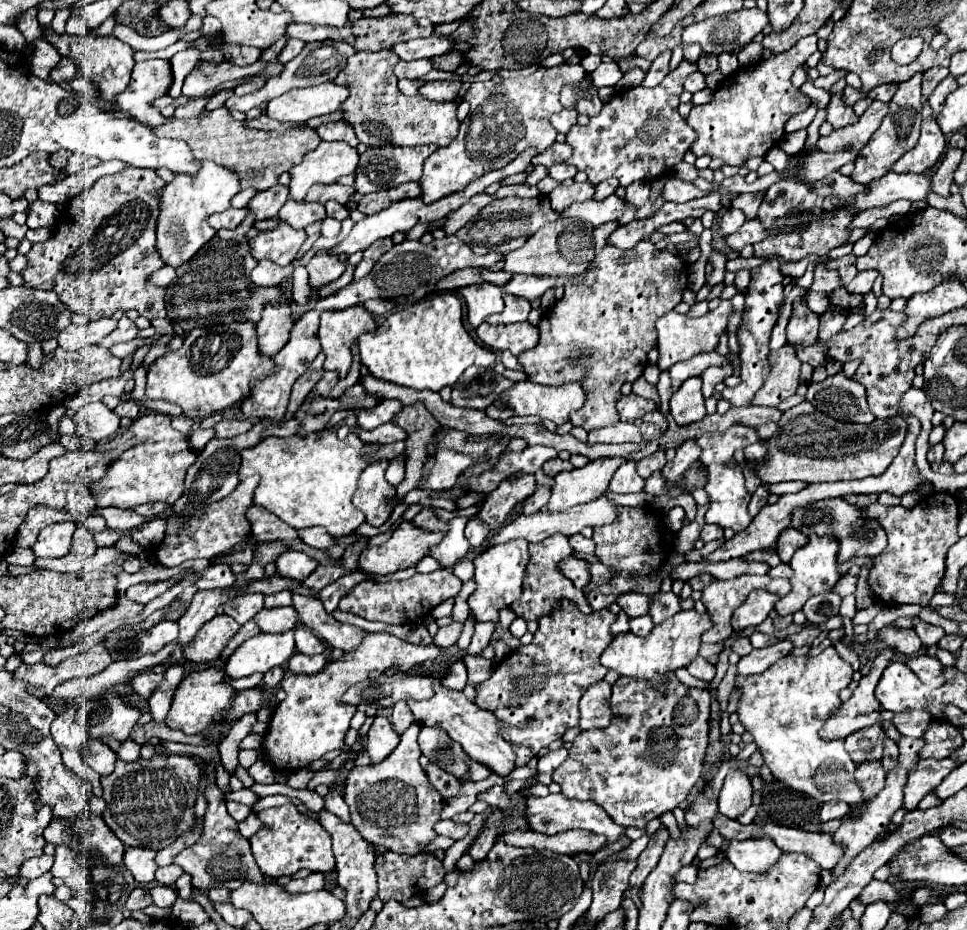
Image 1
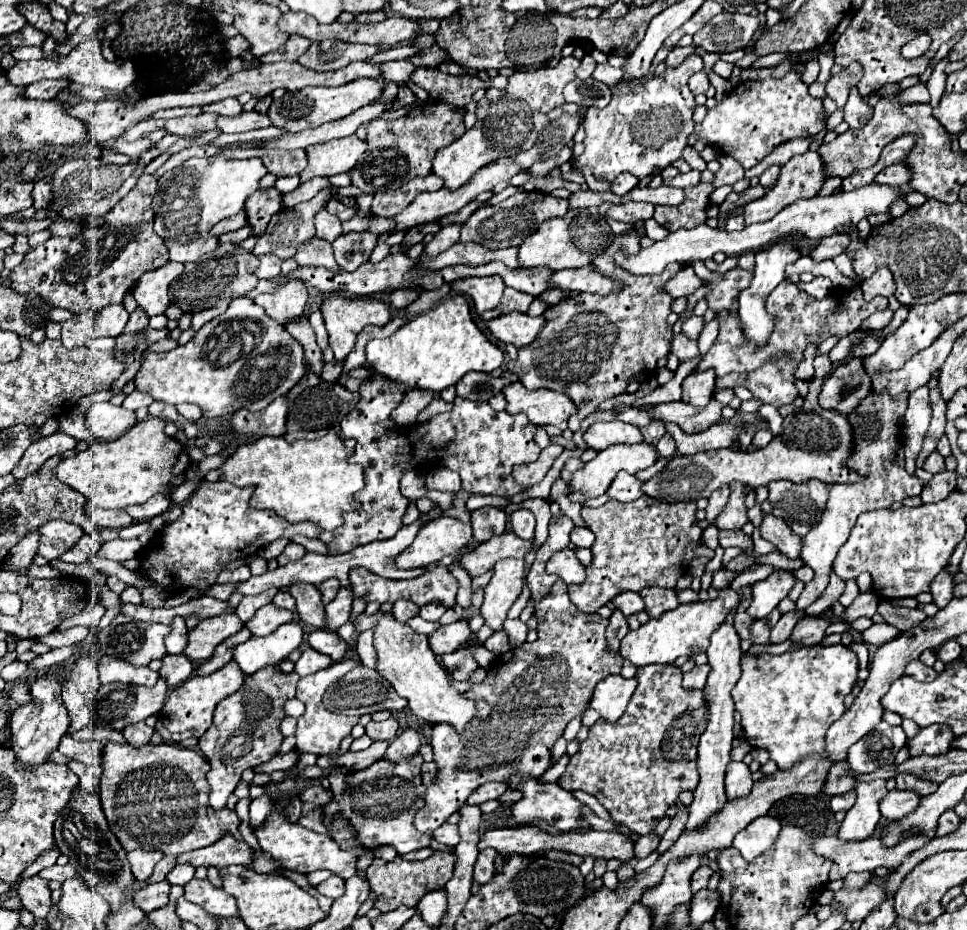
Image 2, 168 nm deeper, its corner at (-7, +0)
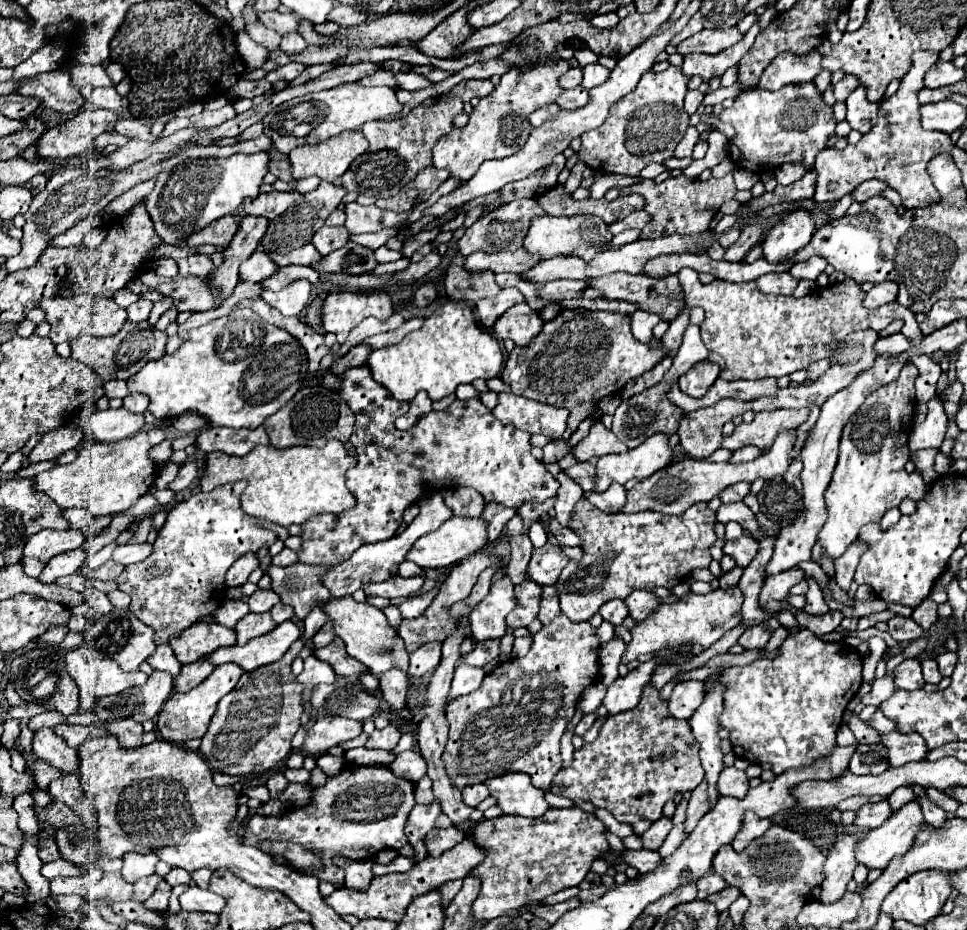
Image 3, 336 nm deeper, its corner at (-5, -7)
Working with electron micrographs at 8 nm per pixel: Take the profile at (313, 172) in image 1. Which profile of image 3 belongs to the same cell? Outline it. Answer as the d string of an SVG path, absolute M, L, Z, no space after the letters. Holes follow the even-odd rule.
M346 130L336 138L330 138L316 146L298 146L290 152L292 176L296 180L304 176L318 176L322 180L334 182L342 176L352 160L368 150L368 140L360 130Z

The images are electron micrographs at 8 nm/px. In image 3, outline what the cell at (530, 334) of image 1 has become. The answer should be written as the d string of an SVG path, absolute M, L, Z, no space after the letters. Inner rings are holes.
M528 304L512 306L512 310L506 310L500 320L496 320L496 326L492 328L494 336L498 340L512 338L514 344L526 346L540 330L544 320L536 310L532 310Z

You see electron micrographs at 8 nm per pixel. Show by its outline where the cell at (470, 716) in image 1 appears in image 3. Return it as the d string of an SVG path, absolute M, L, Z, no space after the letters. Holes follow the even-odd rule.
M352 596L348 598L328 598L328 602L322 604L322 610L330 616L334 624L334 634L340 636L346 644L346 650L352 658L360 660L374 676L384 674L392 668L392 664L398 664L400 670L408 672L408 652L404 650L402 638L396 634L396 630L388 624L384 614L378 614L382 610L374 608L368 602L356 602Z

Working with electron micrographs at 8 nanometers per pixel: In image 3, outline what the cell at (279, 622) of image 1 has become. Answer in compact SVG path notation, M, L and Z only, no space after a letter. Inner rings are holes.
M264 612L264 614L246 614L236 624L234 632L238 636L238 644L244 646L248 640L252 640L256 636L262 636L262 634L268 634L274 628L276 628L276 622L272 620L270 612Z

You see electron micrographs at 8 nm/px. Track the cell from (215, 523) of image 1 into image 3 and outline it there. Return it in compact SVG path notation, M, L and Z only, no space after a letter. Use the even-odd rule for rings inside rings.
M224 484L212 492L198 492L192 494L188 500L178 502L164 522L164 526L158 532L158 538L154 542L154 552L138 562L124 568L124 572L116 578L116 584L122 592L126 592L132 602L130 610L140 618L154 632L156 645L166 644L172 634L182 632L184 628L192 626L202 616L208 616L216 610L216 606L222 604L224 598L214 598L216 594L224 592L224 574L226 570L246 552L254 550L258 552L262 546L272 546L278 536L266 528L260 528L256 524L256 518L244 514L240 508L240 494L244 490L244 484Z

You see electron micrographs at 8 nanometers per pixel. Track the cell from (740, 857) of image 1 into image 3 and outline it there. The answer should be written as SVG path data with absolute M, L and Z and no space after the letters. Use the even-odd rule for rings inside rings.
M748 812L744 814L744 822L740 826L740 834L736 834L736 838L732 840L732 846L736 852L742 852L754 838L760 838L770 826L768 818L756 818L756 814Z

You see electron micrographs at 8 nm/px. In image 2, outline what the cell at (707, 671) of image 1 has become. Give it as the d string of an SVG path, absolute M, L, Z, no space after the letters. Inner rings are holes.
M696 665L692 671L684 673L684 687L702 689L706 685L708 673L710 673L710 665Z

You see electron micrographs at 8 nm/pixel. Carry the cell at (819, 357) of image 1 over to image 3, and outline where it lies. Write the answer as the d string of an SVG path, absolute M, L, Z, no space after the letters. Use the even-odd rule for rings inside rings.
M898 332L898 334L892 334L888 338L880 338L876 342L876 352L878 354L888 354L888 356L898 356L898 354L906 352L910 346L912 346L910 340L902 332Z

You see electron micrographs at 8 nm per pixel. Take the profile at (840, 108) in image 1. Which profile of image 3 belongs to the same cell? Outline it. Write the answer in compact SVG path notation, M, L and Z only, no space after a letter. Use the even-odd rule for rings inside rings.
M858 86L848 98L846 98L846 106L848 106L848 116L846 120L850 122L850 126L862 134L866 134L878 118L878 104L868 102L866 98L866 88Z

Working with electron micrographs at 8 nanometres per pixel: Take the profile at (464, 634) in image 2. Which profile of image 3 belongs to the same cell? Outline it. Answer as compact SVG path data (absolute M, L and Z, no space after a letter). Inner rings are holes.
M428 642L426 646L420 646L416 652L410 654L408 674L414 678L422 678L424 674L432 672L440 664L440 656L442 656L440 642Z

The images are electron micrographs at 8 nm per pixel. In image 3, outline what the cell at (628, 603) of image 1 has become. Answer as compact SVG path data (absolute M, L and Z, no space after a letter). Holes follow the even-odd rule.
M608 600L606 604L600 606L598 612L606 622L610 622L614 626L622 624L622 620L628 616L628 608L626 608L624 600Z

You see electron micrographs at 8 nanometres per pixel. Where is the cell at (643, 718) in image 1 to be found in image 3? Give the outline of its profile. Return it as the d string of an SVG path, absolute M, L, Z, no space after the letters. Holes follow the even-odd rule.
M648 684L644 688L642 700L636 708L610 716L600 728L598 738L592 744L584 744L580 750L574 750L574 760L568 768L562 768L560 774L552 780L550 792L564 798L584 798L590 800L596 808L608 810L618 822L632 824L634 832L640 836L648 830L652 822L662 816L662 806L666 800L674 798L678 792L692 792L704 778L704 768L698 758L698 744L686 720L676 720L668 714L668 702L660 700L658 690Z

